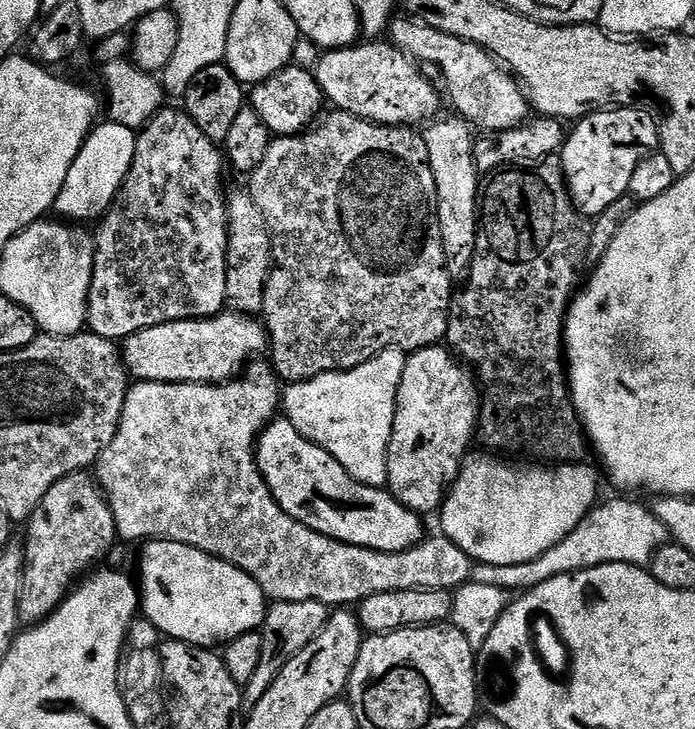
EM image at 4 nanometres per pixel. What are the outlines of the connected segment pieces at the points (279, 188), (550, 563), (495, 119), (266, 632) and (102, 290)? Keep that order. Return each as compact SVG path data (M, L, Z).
M328 111L311 127L297 135L276 136L269 143L266 158L262 158L260 165L250 173L252 200L256 203L253 205L255 211L262 214L268 227L274 265L268 278L268 286L264 289L262 320L270 339L272 360L276 363L275 375L288 384L300 384L327 372L349 372L352 368L362 366L367 360L372 360L387 348L402 348L405 353L411 354L419 348L439 345L447 334L448 312L452 309L454 281L448 272L448 259L442 250L436 183L430 170L430 154L426 150L423 135L412 126L380 125L354 114Z
M610 500L602 504L593 507L575 530L538 558L514 566L476 564L472 569L472 580L482 586L498 586L509 594L520 594L555 576L587 568L601 569L605 564L651 565L652 555L666 543L664 524L649 509L647 512L632 500Z
M410 18L400 19L389 24L391 43L419 63L430 62L441 68L453 109L461 119L485 133L514 129L527 121L530 114L527 97L512 84L513 75L496 65L495 57L476 43L454 38Z
M277 600L269 607L264 616L262 625L262 662L258 662L258 671L250 682L243 685L242 700L245 705L256 704L270 690L274 678L278 678L280 671L296 655L313 640L328 624L330 615L329 605L318 602L317 600L307 600L306 602L294 602L293 600Z
M170 106L158 111L152 119L139 130L136 138L136 153L132 163L131 178L125 180L122 191L117 194L112 203L106 219L103 221L104 229L100 236L95 237L96 261L92 285L88 295L88 322L87 327L95 336L101 336L113 342L123 342L143 328L153 328L166 325L174 321L204 320L208 316L218 316L225 311L228 304L228 291L226 278L228 277L228 246L230 243L230 216L228 208L224 205L224 196L220 193L220 175L226 169L226 156L218 149L217 141L211 140L188 116L187 111L175 112Z

